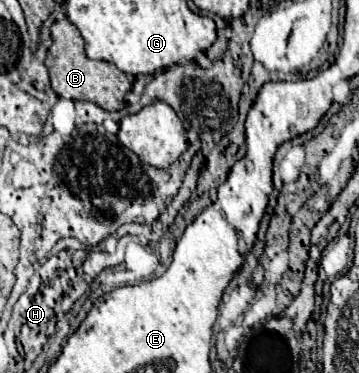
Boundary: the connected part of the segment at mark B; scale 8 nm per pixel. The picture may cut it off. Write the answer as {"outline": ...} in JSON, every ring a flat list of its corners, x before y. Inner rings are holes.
{"outline":[[68,19,56,21,52,25,52,47,48,49,46,65,50,69,52,89,60,97,72,99,72,101,90,101,106,111,124,109,124,97,132,89,132,83,122,71,118,71,116,65,108,61,88,59,84,53,84,39,80,37,80,31],[118,73,120,73,120,87,118,87]]}

